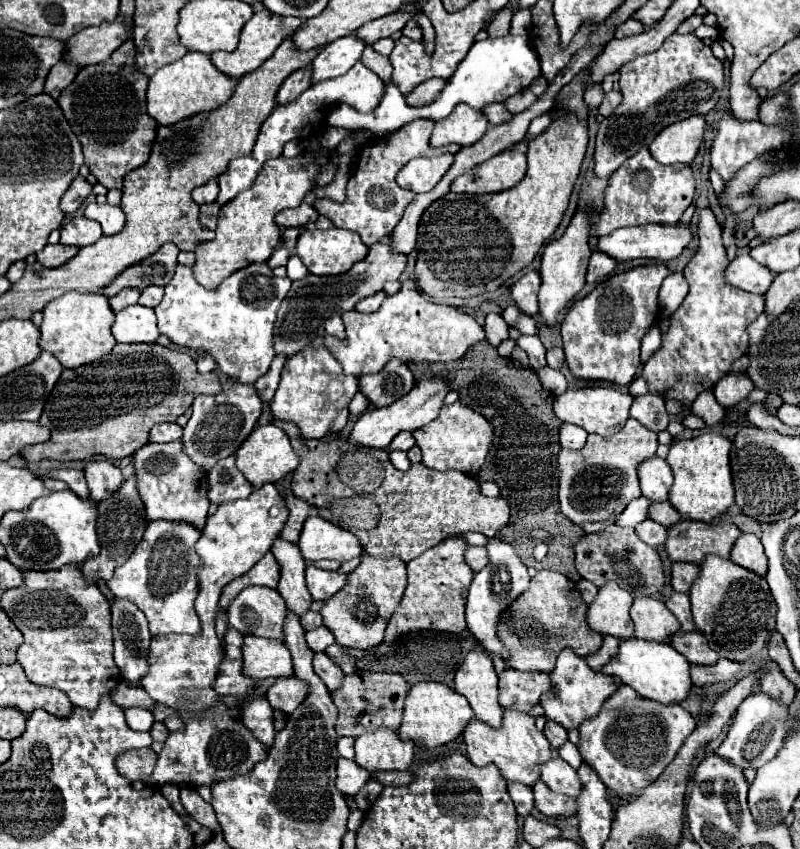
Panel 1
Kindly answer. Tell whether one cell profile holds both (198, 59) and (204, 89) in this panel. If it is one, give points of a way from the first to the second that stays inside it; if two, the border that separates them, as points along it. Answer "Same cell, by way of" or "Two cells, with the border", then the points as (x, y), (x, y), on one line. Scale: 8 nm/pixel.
Same cell, by way of (203, 80)

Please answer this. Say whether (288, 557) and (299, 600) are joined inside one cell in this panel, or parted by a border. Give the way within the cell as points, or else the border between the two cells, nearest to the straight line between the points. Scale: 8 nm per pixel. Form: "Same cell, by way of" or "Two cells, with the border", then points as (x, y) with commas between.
Same cell, by way of (297, 578)

